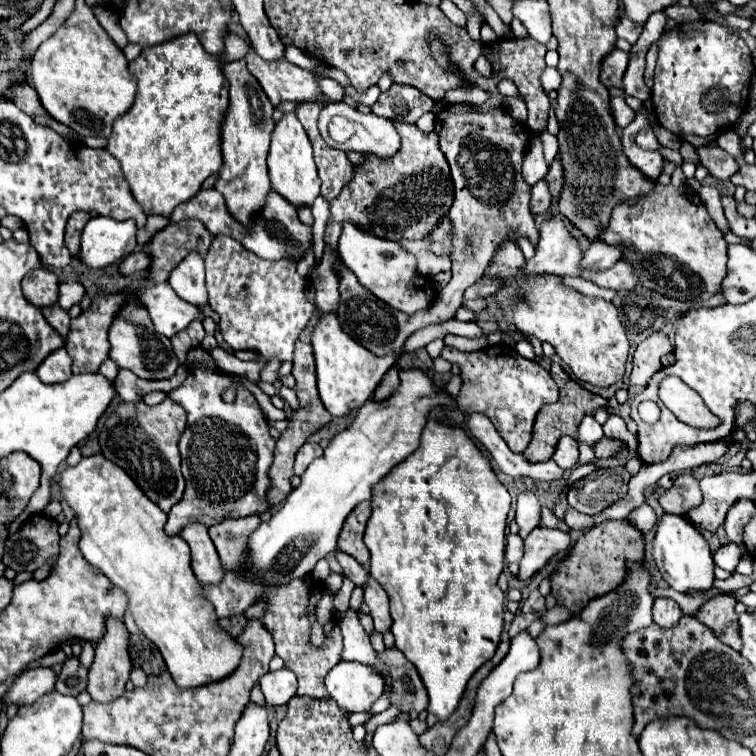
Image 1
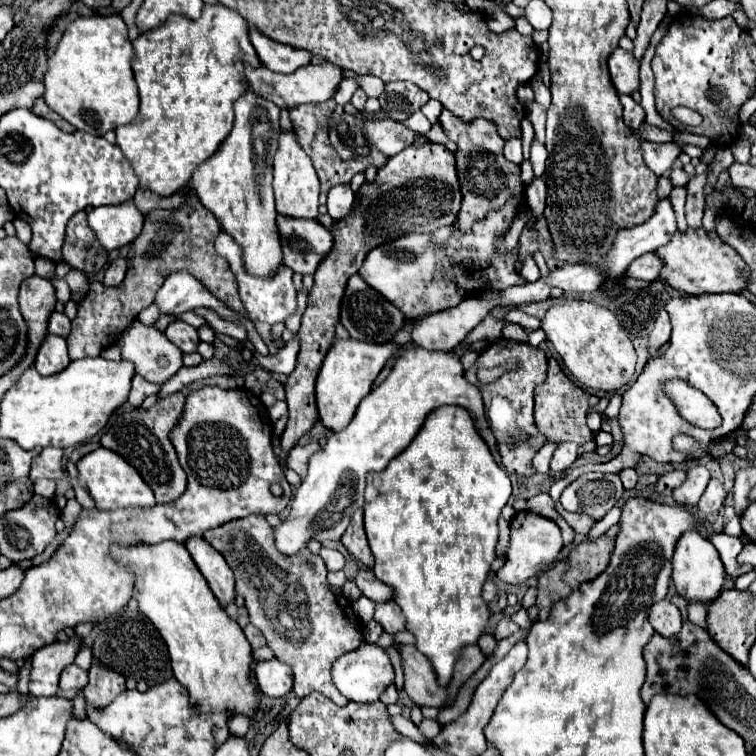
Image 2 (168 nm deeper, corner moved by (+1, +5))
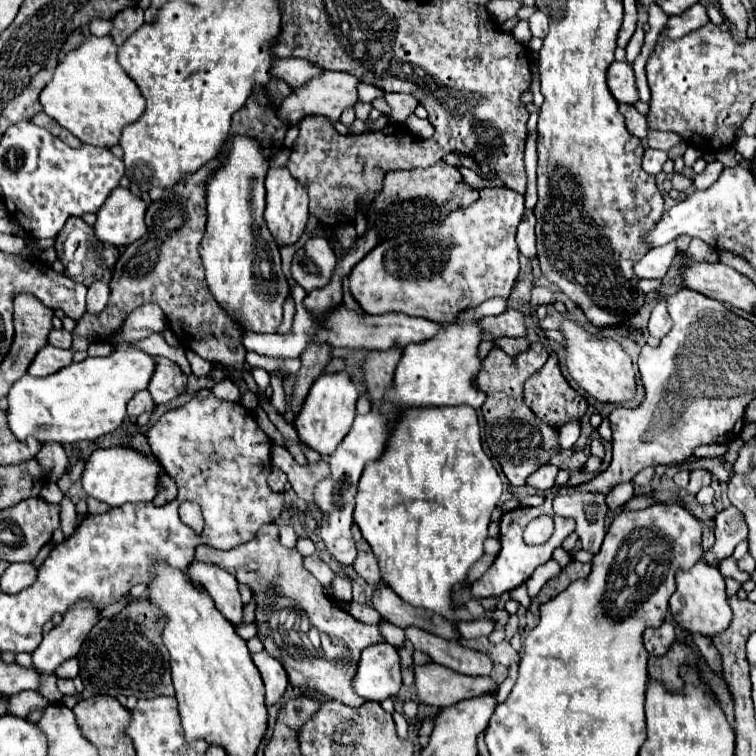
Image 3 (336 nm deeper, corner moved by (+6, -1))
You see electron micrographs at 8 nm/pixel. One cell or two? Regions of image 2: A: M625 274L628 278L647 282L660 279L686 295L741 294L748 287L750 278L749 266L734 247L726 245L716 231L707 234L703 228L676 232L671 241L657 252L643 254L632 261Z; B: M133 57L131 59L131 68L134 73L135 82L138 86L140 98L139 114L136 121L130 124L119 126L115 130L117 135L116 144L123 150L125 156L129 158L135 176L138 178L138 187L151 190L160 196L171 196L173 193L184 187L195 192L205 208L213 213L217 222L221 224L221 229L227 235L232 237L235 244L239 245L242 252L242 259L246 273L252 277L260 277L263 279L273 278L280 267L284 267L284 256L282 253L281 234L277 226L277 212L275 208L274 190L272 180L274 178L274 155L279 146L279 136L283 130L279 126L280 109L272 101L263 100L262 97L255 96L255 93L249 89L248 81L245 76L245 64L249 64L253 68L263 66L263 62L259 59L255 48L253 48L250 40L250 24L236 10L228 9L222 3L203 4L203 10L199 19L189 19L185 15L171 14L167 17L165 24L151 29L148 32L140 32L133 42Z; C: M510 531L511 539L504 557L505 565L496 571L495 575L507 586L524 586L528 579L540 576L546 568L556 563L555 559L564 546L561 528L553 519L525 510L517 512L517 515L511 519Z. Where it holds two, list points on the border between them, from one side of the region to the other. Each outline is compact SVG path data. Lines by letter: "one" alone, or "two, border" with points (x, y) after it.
A: two, border (657, 252), (663, 261), (659, 271), (659, 278)
B: two, border (249, 89), (233, 104), (230, 131), (216, 150), (197, 166), (185, 186)
C: one

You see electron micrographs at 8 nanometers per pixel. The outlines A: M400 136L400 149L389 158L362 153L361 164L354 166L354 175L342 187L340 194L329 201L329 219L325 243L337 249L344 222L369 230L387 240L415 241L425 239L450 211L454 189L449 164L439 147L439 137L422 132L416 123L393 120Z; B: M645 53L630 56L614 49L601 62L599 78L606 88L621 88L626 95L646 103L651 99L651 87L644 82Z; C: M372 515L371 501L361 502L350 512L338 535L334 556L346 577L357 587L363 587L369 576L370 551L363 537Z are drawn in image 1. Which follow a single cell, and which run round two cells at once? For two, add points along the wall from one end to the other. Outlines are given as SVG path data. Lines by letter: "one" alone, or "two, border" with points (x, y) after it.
A: one
B: two, border (630, 56), (623, 74), (623, 88)
C: two, border (336, 549), (342, 549), (367, 568)

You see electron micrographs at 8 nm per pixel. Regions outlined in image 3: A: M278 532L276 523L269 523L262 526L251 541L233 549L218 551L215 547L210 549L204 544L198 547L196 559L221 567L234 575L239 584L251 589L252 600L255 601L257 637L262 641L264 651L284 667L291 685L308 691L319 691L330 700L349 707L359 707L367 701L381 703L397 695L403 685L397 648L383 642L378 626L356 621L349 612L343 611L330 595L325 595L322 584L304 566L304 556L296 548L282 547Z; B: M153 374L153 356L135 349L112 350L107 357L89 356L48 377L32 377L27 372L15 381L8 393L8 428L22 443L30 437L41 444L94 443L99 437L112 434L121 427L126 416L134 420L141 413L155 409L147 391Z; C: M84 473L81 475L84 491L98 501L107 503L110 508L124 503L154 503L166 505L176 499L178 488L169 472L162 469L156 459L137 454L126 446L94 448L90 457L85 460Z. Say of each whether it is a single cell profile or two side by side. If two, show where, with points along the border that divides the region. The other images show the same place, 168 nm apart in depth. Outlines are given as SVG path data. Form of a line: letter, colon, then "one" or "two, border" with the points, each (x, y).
A: two, border (382, 642), (369, 644), (360, 653), (350, 682), (353, 690), (365, 701)
B: two, border (146, 389), (141, 388), (129, 399), (126, 404), (127, 415)
C: two, border (162, 469), (158, 473), (156, 493), (151, 502)

